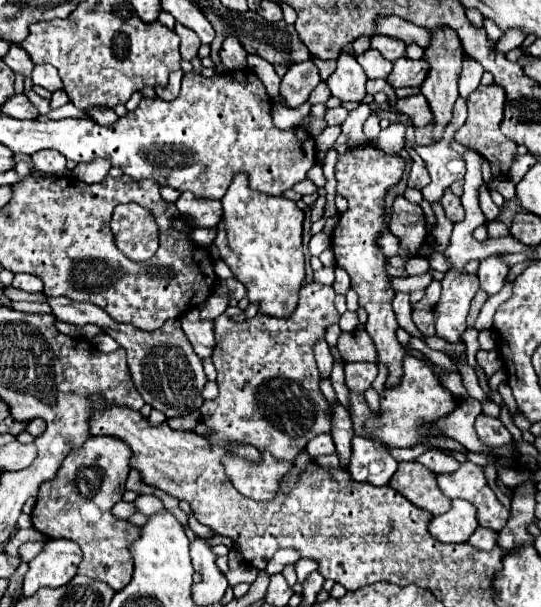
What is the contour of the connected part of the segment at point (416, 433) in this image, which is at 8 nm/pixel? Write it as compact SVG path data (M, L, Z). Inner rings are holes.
M405 357L403 371L405 373L403 373L403 381L399 383L399 387L385 389L381 393L381 413L379 415L373 415L369 411L363 395L351 393L349 403L351 403L351 419L353 419L355 435L379 437L389 447L413 447L413 445L421 443L423 435L435 435L435 433L427 433L423 429L423 423L449 415L457 407L457 399L453 399L451 393L447 389L443 389L437 375L421 359Z

